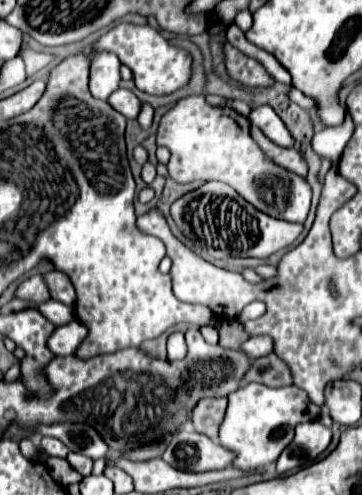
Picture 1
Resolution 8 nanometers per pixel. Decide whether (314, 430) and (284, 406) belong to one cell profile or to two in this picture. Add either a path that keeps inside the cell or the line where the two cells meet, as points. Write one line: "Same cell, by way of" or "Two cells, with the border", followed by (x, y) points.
Two cells, with the border (273, 466), (280, 458), (282, 451), (293, 441), (295, 428), (300, 423), (318, 419)

